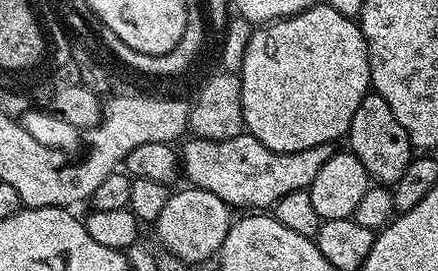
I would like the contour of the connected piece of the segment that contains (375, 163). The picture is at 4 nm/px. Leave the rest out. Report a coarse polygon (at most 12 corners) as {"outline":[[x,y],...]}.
{"outline":[[368,94],[346,147],[369,180],[396,183],[414,158],[390,105]]}

